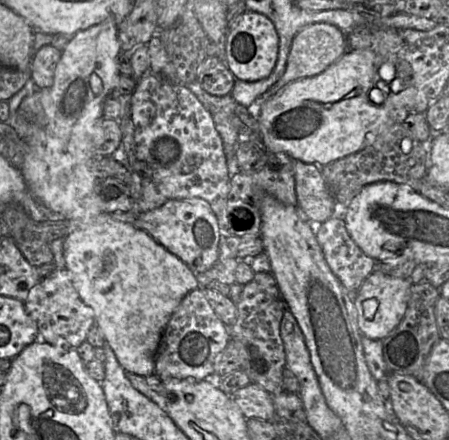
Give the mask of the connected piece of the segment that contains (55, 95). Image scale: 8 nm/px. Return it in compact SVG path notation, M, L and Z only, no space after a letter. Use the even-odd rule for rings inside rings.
M112 18L70 37L61 51L53 84L41 89L44 122L40 129L24 139L25 156L17 169L34 198L70 221L70 232L63 237L65 269L70 273L82 302L92 310L94 324L101 331L104 341L109 344L126 372L148 377L154 374L156 355L172 313L190 291L199 287L199 281L197 274L146 231L135 228L131 223L113 219L97 205L94 185L98 179L92 171L92 165L97 157L97 149L103 142L103 102L118 84L121 52L118 25ZM91 74L101 79L102 90L98 94L90 89Z

